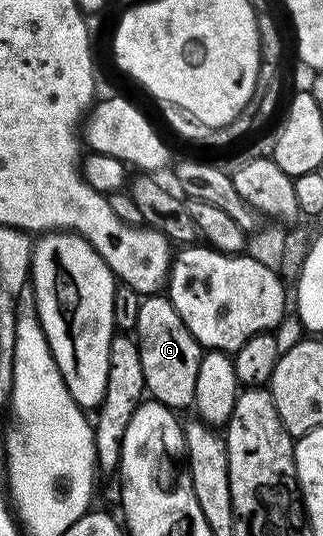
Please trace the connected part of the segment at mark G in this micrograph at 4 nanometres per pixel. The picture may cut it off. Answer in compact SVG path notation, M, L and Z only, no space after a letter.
M155 293L142 299L136 338L140 349L140 365L144 365L144 381L149 398L178 413L182 413L185 407L193 408L196 397L196 373L200 373L200 361L204 354L204 348L198 338L188 329L188 325L184 325L180 313L176 313L172 301L165 294Z

